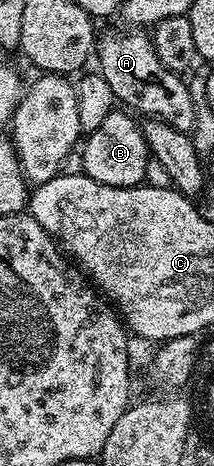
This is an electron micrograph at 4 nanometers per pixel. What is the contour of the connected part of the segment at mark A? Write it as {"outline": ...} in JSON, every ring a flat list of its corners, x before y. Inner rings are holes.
{"outline":[[125,31,129,32,109,32,95,44,95,64,97,60,96,67,101,76,107,78,114,101,121,103,122,100,126,109,134,113,142,112,142,117,162,120,175,126,175,130,192,133,195,110,188,83,178,73,163,66,153,48,152,39,146,33,145,36,141,33,144,31]]}

